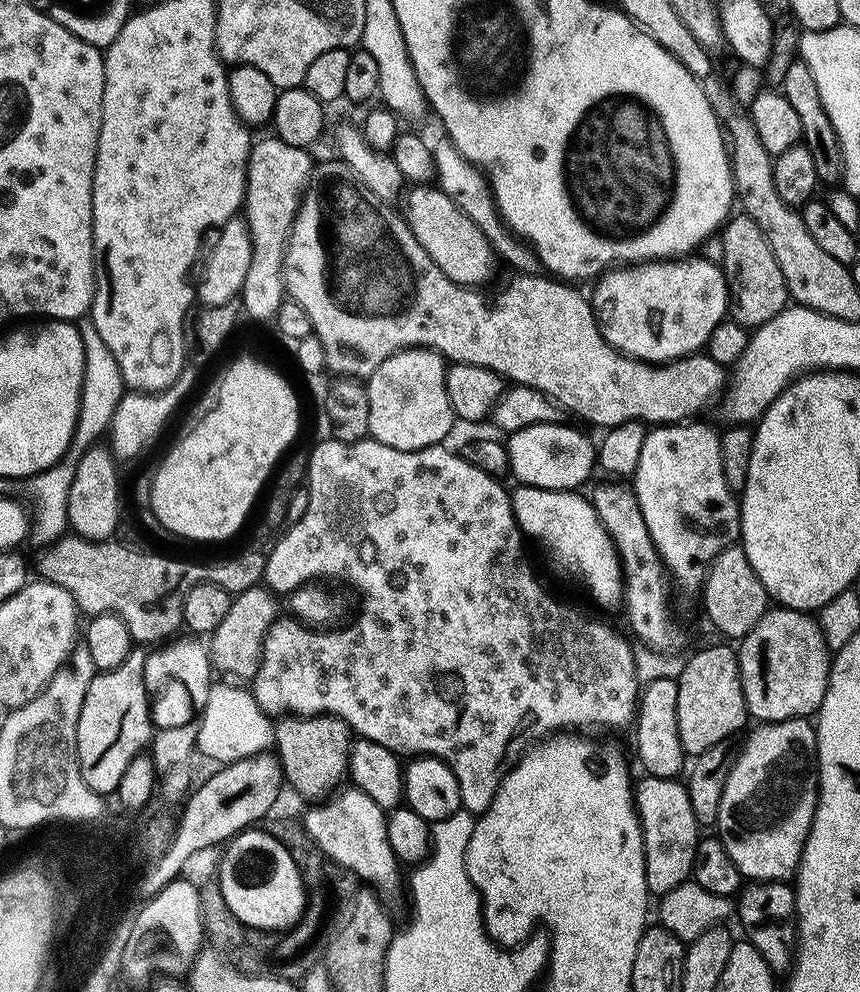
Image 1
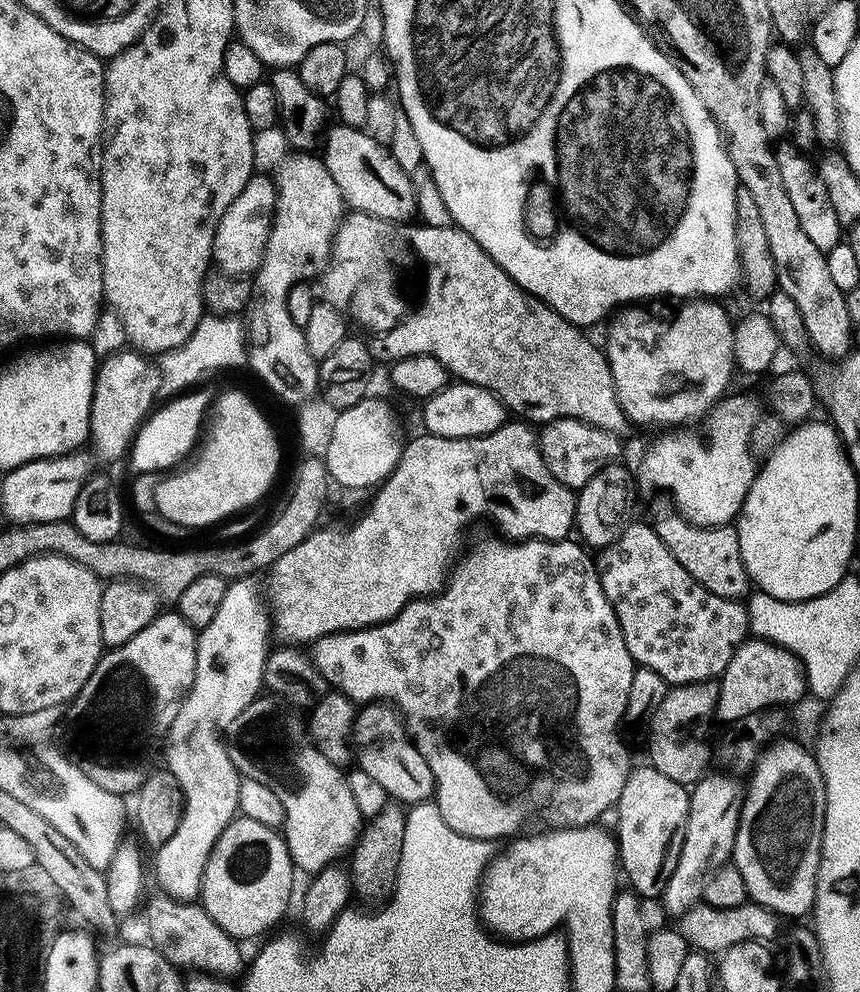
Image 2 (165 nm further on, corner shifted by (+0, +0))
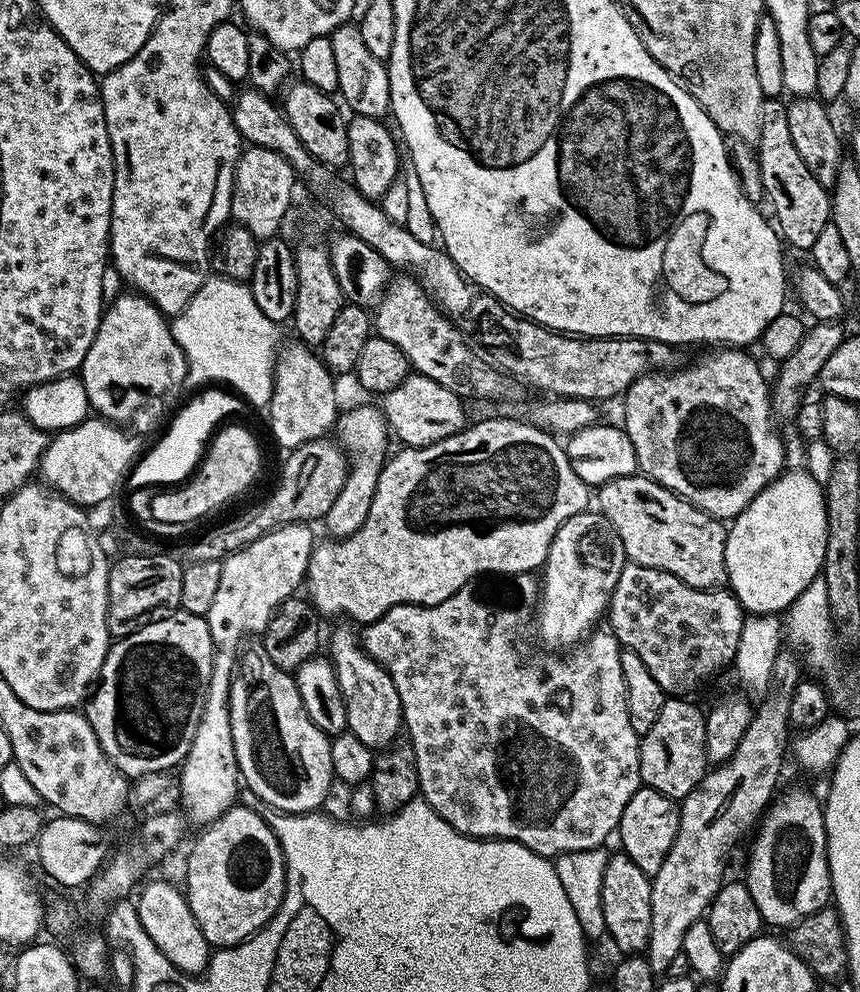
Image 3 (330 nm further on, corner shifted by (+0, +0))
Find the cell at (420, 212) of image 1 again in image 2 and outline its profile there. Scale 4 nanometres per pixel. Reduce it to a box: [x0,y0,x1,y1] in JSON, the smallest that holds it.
[322,123,417,221]

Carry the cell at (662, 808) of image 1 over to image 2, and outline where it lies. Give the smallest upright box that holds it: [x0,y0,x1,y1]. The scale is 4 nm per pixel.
[614,766,688,901]

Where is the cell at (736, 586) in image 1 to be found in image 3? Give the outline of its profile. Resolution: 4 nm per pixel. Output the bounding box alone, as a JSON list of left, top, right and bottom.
[599,474,728,589]

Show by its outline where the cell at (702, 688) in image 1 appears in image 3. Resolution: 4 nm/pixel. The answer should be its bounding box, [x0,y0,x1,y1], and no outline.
[640,698,710,802]

